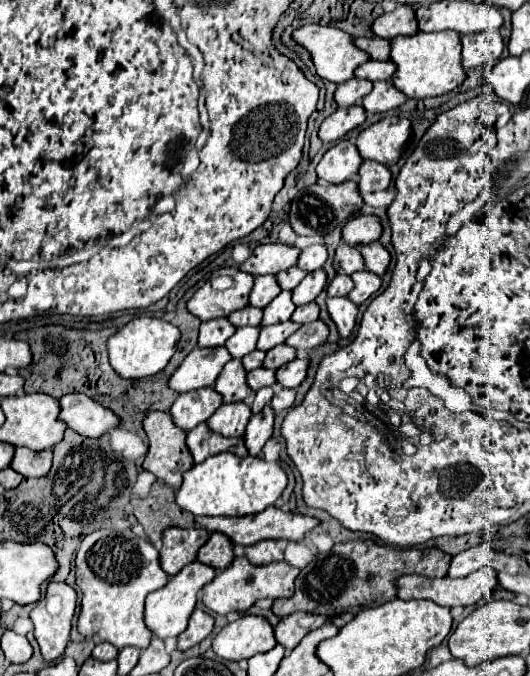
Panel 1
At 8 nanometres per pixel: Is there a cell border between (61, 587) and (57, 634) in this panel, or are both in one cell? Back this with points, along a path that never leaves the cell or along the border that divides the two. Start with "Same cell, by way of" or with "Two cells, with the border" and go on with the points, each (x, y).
Same cell, by way of (65, 604)

